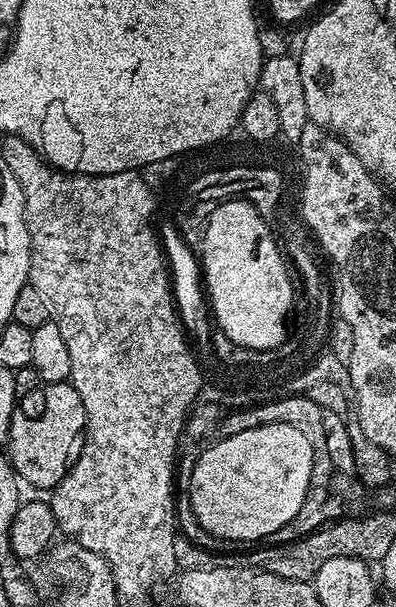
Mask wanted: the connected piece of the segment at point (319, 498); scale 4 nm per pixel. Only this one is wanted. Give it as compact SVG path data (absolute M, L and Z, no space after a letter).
M307 394L286 396L283 399L273 399L267 402L257 403L252 406L231 409L223 415L218 434L220 436L241 433L245 429L257 429L261 425L273 425L274 423L288 423L297 429L301 429L308 437L311 438L311 444L315 450L315 464L311 470L311 488L307 490L305 501L297 513L293 524L294 534L302 537L310 535L313 531L318 531L320 527L332 522L335 510L338 509L339 503L331 496L331 466L329 465L329 453L323 439L323 427L321 426L321 405L317 401L310 399Z

